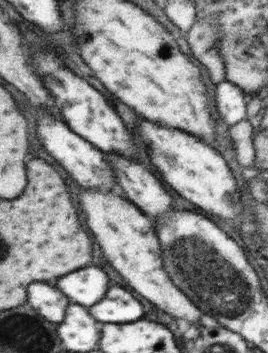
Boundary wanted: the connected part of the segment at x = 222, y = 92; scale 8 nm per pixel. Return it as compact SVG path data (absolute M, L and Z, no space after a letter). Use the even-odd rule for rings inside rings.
M227 79L216 84L216 110L222 122L234 125L247 120L246 107L249 101L244 91Z

